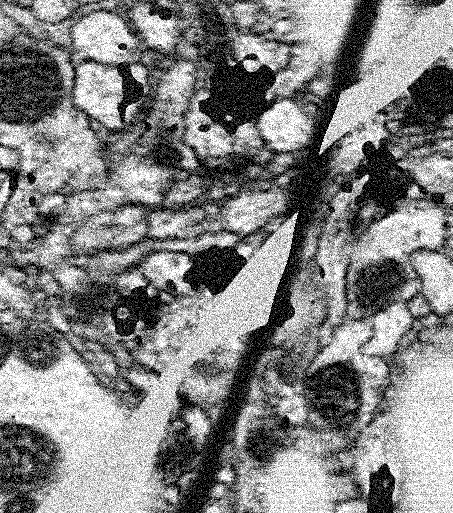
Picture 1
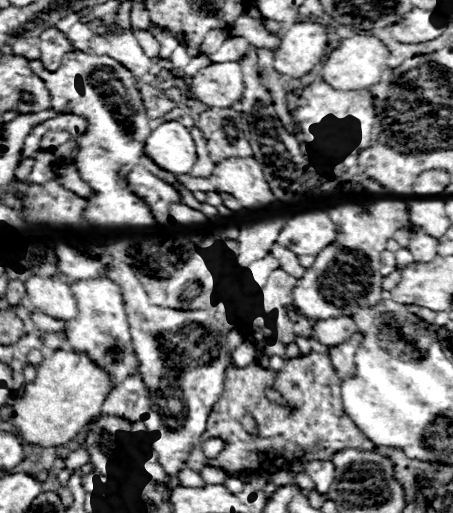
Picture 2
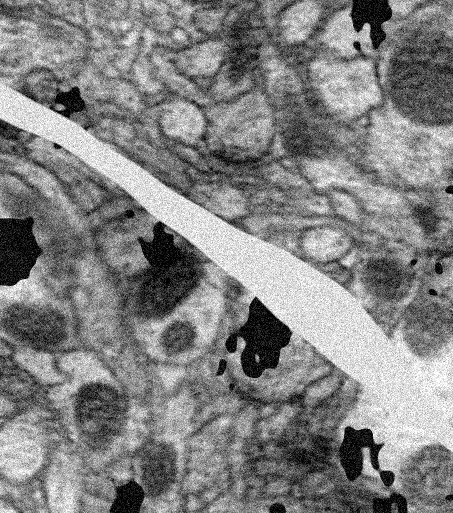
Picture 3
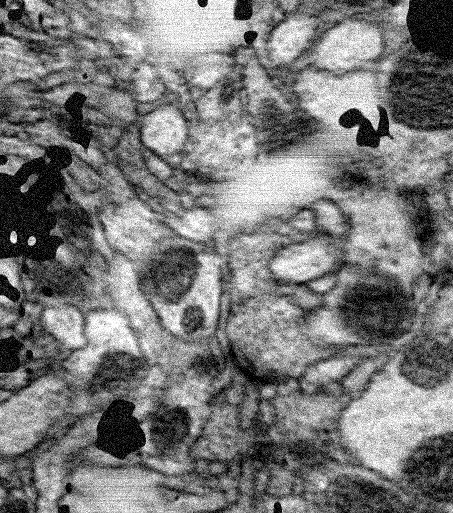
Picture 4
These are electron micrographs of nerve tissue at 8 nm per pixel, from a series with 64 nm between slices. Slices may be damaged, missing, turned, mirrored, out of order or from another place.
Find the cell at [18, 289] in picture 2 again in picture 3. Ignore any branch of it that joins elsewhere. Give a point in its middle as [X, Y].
[1, 350]

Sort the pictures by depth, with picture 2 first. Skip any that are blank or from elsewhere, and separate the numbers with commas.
2, 4, 3, 1

